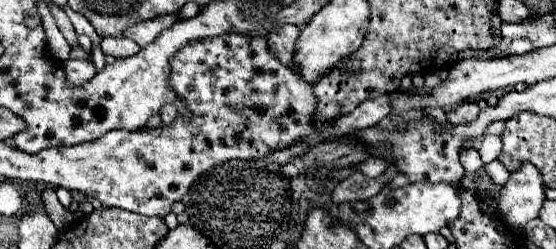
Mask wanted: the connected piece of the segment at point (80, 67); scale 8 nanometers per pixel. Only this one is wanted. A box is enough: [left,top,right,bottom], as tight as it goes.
[63,59,95,85]

